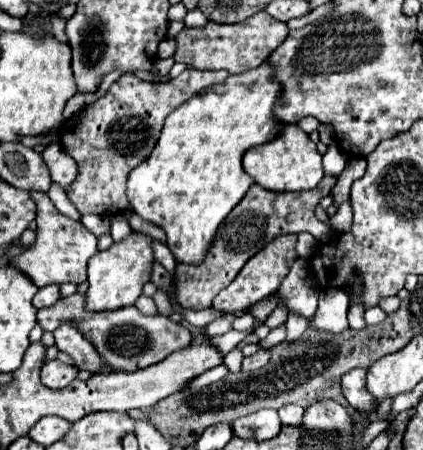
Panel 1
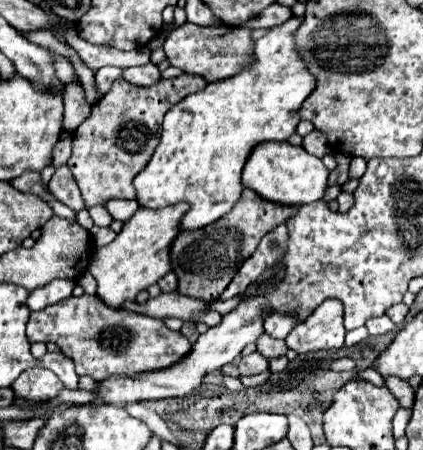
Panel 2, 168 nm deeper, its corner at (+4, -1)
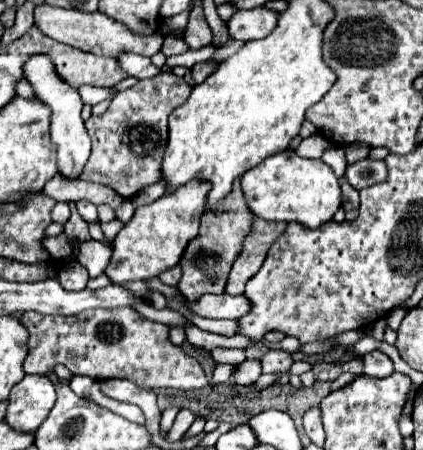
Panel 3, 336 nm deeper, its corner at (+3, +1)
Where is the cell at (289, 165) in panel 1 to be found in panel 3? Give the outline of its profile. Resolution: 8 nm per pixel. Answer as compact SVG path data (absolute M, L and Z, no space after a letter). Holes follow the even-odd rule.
M291 148L267 156L261 164L247 170L241 176L241 186L247 206L253 210L255 216L263 220L293 220L309 228L317 228L323 222L331 220L335 210L341 206L341 190L333 170L323 160L297 156L297 152Z

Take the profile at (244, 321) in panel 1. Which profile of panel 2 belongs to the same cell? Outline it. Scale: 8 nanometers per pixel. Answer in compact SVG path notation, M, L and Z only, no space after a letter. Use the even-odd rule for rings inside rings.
M180 292L160 294L156 298L148 298L144 304L138 304L136 300L128 300L120 308L136 312L136 314L152 316L158 320L180 318L184 322L194 322L194 324L204 322L206 326L214 326L222 320L222 316L216 310L210 310L210 302L182 296Z

